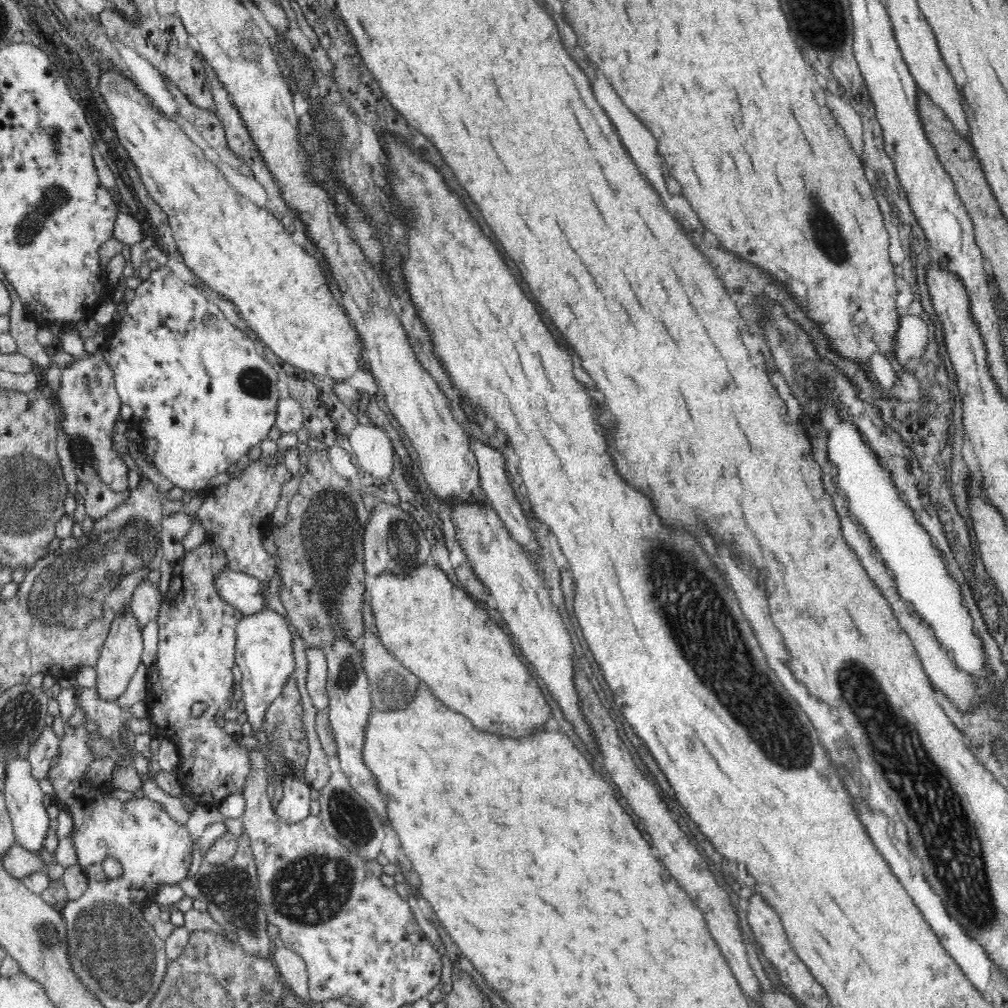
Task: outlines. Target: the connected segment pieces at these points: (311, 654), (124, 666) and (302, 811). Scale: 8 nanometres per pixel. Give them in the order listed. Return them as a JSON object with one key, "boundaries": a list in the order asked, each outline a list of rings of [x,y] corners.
{"boundaries":[[[[316,647],[305,648],[308,661],[308,673],[306,676],[306,688],[316,710],[329,710],[328,691],[326,690],[326,677],[328,665],[326,655]]],[[[126,604],[126,607],[122,608],[116,614],[116,618],[112,620],[106,642],[104,642],[97,664],[94,666],[97,672],[95,690],[102,700],[114,701],[118,696],[122,696],[128,688],[128,682],[141,662],[140,656],[143,648],[141,632],[142,628],[139,628],[139,622],[131,613],[129,605]]],[[[285,774],[283,787],[284,797],[278,802],[275,815],[286,824],[301,822],[310,815],[310,804],[312,804],[311,788],[302,780],[294,778],[292,774]]]]}

